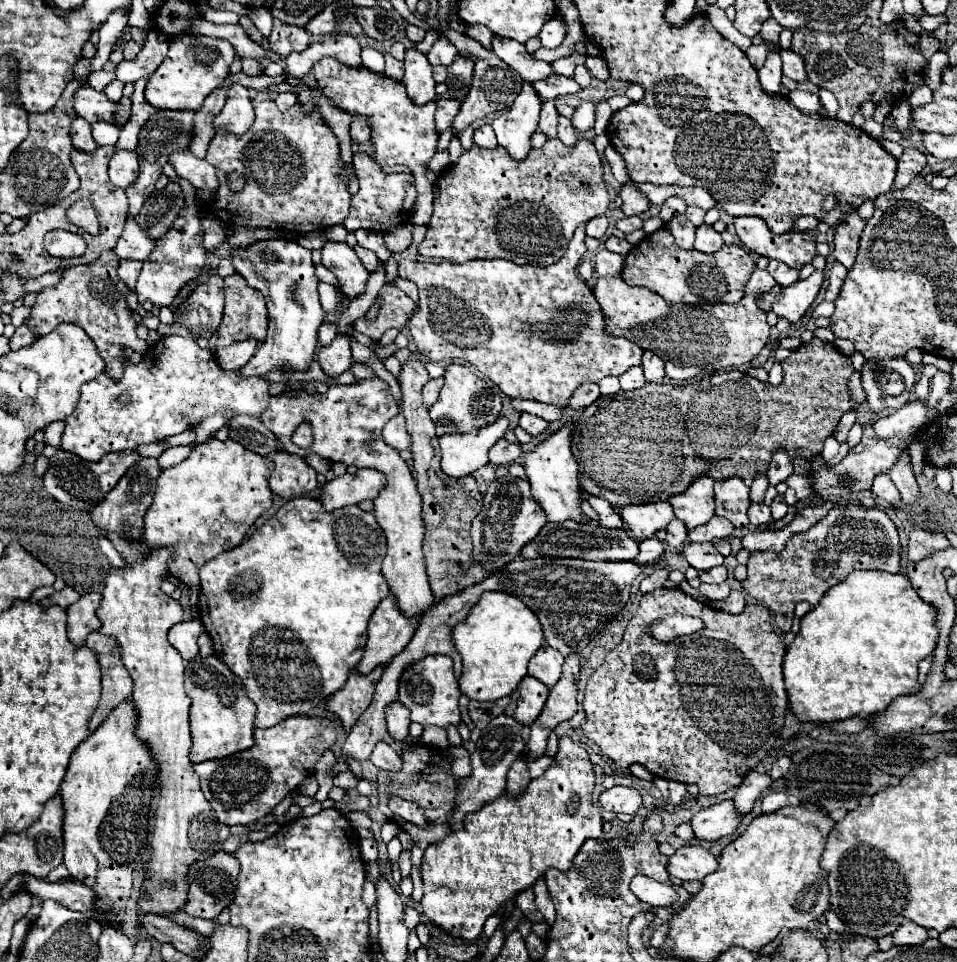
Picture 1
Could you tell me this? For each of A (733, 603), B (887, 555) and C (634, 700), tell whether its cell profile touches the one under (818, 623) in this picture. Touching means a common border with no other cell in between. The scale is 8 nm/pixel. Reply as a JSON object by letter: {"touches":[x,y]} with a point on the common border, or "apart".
{"A":"apart","B":{"touches":[851,572]},"C":{"touches":[782,674]}}

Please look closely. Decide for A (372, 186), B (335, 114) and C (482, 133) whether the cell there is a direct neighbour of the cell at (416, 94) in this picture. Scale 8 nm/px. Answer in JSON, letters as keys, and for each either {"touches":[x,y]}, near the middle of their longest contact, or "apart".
{"A":"apart","B":"apart","C":"apart"}

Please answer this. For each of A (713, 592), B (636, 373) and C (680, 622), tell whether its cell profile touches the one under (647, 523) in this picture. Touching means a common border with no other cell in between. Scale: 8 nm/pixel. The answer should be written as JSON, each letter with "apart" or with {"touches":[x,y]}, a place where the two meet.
{"A":"apart","B":"apart","C":"apart"}

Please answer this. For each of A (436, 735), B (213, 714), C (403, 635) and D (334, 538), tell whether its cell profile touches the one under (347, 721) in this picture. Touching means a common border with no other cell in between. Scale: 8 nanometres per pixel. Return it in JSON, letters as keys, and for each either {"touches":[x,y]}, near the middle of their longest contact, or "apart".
{"A":"apart","B":"apart","C":{"touches":[369,672]},"D":{"touches":[342,685]}}

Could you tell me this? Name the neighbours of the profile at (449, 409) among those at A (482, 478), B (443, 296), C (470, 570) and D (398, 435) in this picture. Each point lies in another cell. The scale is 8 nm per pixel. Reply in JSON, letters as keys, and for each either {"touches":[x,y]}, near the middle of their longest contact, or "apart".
{"A":"apart","B":{"touches":[487,379]},"C":{"touches":[432,422]},"D":"apart"}

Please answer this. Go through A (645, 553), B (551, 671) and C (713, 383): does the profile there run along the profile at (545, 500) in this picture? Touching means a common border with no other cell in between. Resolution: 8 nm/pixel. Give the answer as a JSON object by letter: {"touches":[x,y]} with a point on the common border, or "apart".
{"A":"apart","B":"apart","C":{"touches":[575,460]}}

